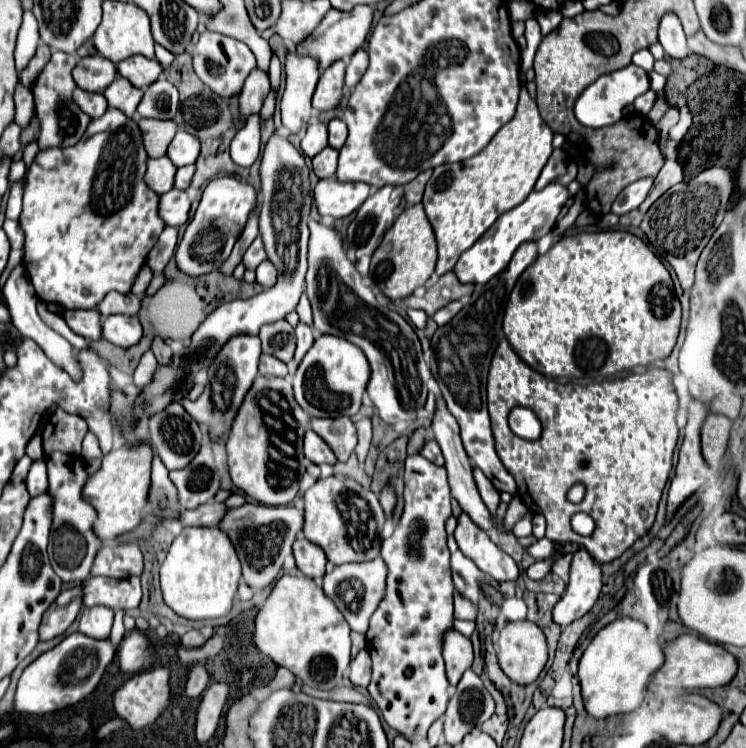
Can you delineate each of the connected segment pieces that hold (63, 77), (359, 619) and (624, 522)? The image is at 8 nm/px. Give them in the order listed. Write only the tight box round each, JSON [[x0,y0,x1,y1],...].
[[31,51,91,149],[323,557,387,633],[487,339,679,563]]

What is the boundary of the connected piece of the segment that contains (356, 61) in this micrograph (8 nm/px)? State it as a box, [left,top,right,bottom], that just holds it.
[345,49,369,87]

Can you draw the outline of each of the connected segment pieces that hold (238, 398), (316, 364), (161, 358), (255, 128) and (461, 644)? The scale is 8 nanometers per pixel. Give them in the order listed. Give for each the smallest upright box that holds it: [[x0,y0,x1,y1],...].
[[183,335,261,439],[293,335,371,417],[151,337,173,365],[231,115,261,167],[443,629,473,685]]

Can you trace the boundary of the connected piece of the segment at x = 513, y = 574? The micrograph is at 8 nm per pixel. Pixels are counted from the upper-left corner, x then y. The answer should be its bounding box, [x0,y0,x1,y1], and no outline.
[455,513,519,581]

